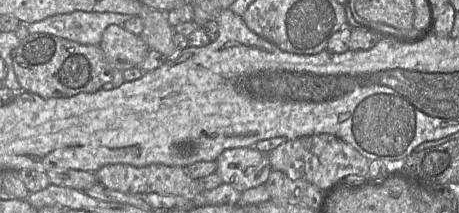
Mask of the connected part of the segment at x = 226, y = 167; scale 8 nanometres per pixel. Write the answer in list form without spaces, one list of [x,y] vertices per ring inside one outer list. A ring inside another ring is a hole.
[[[255,147],[226,149],[216,162],[216,173],[223,182],[241,193],[264,184],[272,170],[268,153],[263,153]]]

